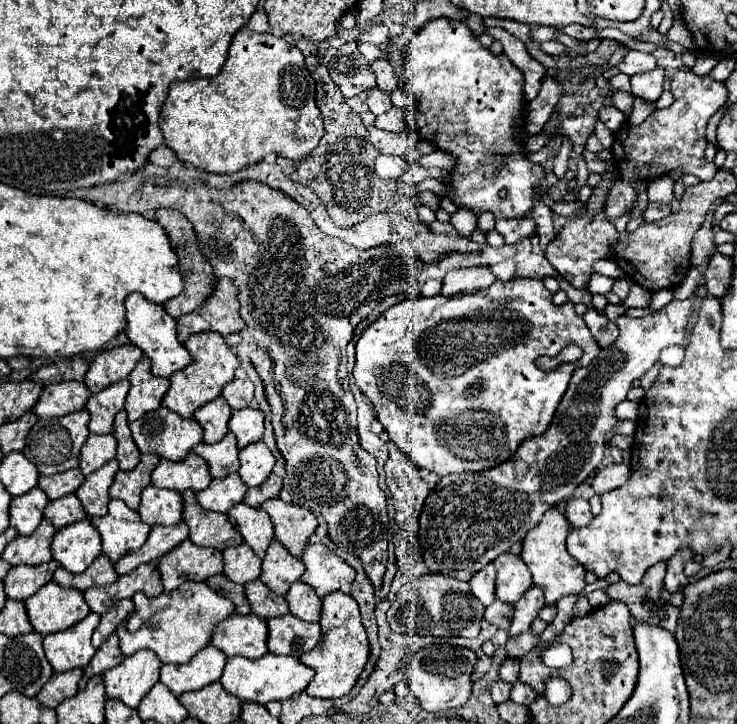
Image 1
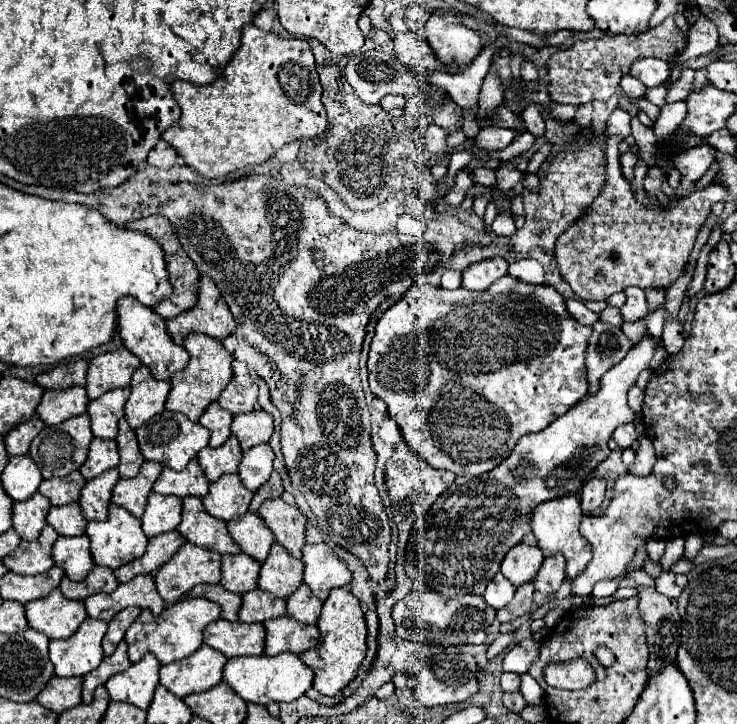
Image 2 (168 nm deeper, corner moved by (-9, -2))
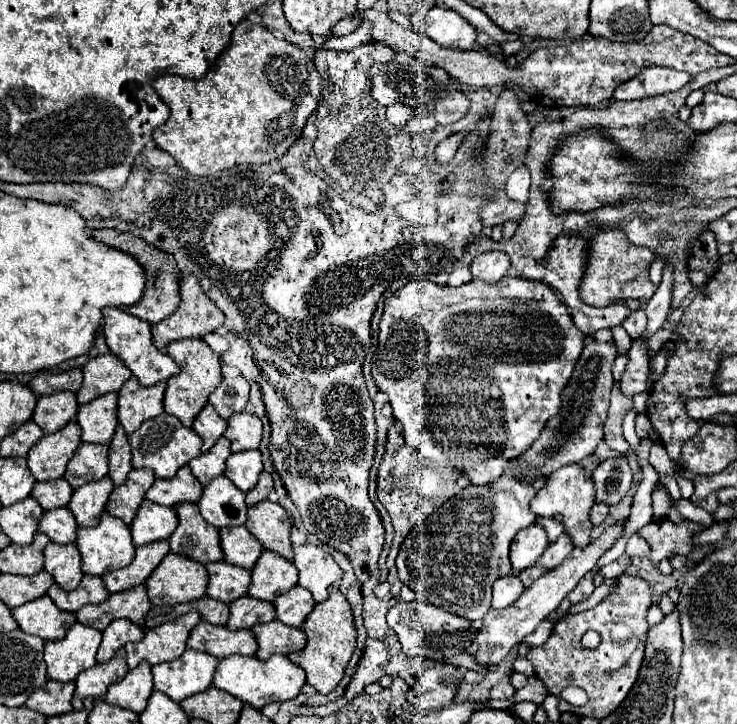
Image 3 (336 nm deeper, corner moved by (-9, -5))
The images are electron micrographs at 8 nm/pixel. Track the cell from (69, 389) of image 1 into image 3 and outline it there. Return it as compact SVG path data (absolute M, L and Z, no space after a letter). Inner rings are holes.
M64 390L48 396L40 396L34 408L32 420L48 434L64 428L68 422L74 420L78 410L78 402L74 392Z

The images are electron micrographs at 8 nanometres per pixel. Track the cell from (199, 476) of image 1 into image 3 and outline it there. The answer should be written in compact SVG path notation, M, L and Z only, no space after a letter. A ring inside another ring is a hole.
M182 466L174 478L156 480L146 498L160 506L176 506L180 502L198 502L202 496L202 484L192 476L188 466Z

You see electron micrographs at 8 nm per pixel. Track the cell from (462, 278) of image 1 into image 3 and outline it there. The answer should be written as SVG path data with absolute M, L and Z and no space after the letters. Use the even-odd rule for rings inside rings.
M486 252L486 254L476 256L470 268L476 280L498 282L500 278L506 276L510 268L510 258L504 252Z

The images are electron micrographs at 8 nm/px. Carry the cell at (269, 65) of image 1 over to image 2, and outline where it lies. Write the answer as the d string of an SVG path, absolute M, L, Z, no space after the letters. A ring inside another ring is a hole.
M252 23L242 29L242 45L232 55L226 69L210 85L194 85L190 81L174 81L170 91L178 101L182 115L176 125L162 133L162 139L172 145L178 155L202 177L222 177L250 165L268 161L276 149L292 141L308 141L328 129L328 117L320 101L322 87L314 67L314 55L308 41L284 39L276 33L266 33Z

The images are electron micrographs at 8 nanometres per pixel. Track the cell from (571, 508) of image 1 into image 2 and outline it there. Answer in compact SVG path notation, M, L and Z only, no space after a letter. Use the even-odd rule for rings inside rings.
M590 479L580 495L580 505L584 513L592 513L604 499L604 491L606 491L606 481L604 479Z

